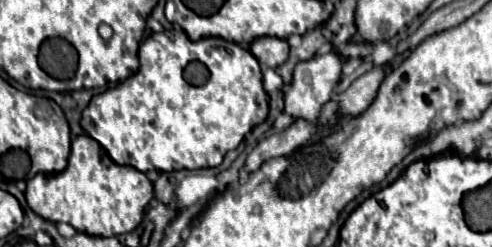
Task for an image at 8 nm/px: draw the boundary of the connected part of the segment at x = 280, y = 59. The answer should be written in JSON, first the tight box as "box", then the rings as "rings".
{"box":[250,37,288,67],"rings":[[[258,37],[250,45],[252,55],[268,67],[278,67],[288,59],[288,43],[278,37]]]}

